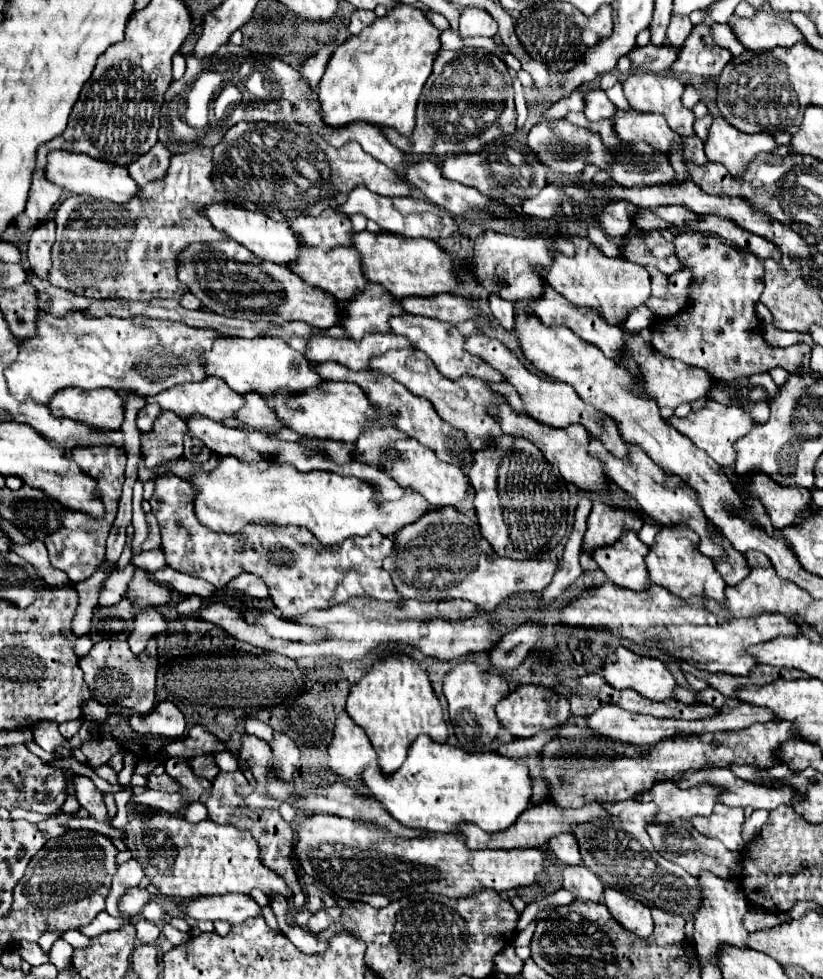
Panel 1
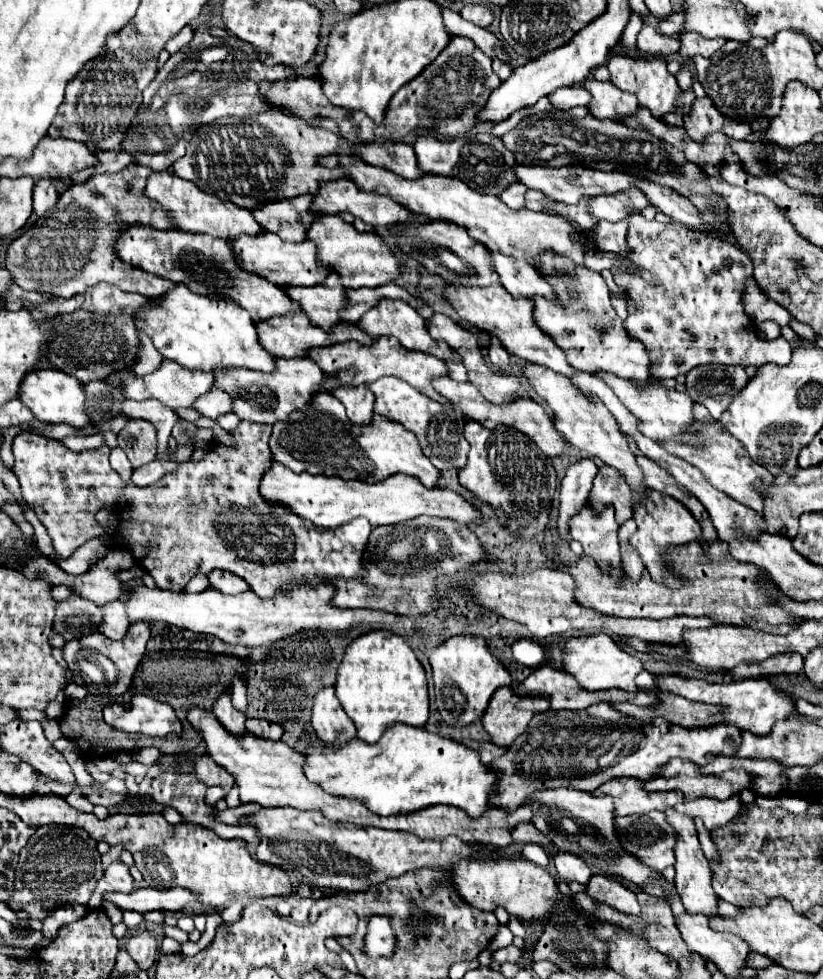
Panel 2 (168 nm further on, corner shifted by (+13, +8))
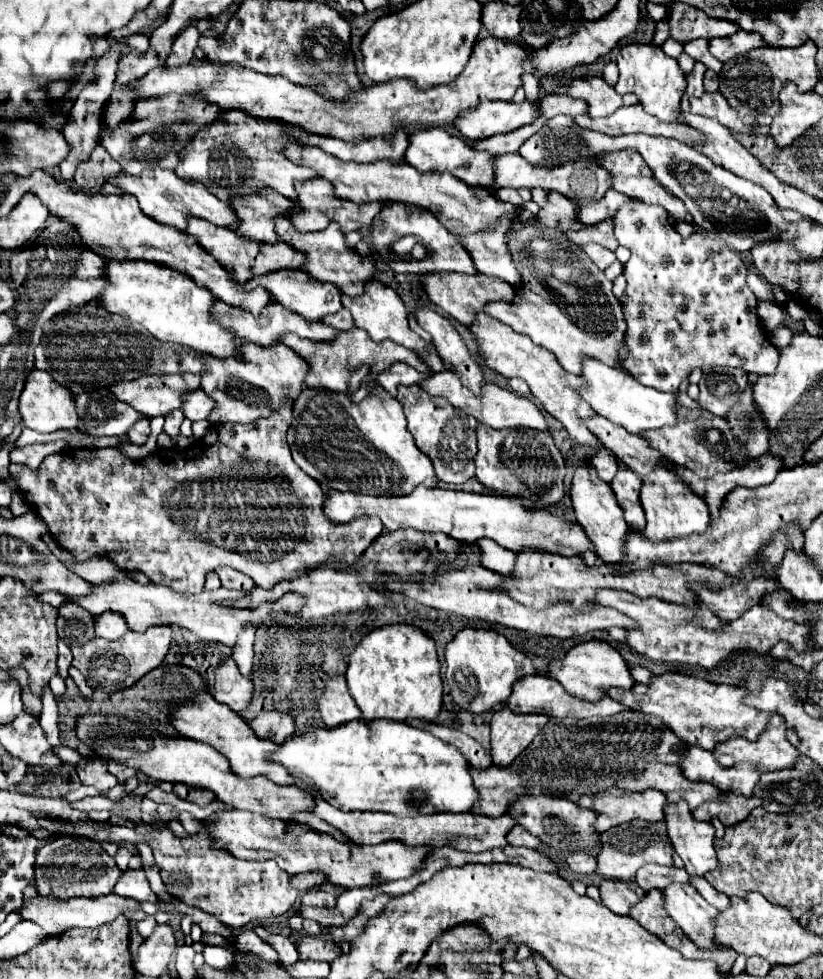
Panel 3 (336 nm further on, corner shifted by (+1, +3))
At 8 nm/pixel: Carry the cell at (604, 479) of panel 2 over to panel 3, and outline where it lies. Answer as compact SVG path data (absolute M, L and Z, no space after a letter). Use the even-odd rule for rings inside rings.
M629 468L619 470L611 482L613 494L625 512L625 522L633 530L643 530L643 524L645 524L645 516L643 516L643 508L639 500L641 484L643 484L641 478Z

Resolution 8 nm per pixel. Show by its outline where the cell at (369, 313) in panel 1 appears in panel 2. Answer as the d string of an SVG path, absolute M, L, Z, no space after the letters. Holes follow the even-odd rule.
M331 273L319 287L287 287L283 291L295 301L301 311L311 319L311 325L331 331L331 325L339 323L339 309L345 305L345 289L339 283L339 275Z

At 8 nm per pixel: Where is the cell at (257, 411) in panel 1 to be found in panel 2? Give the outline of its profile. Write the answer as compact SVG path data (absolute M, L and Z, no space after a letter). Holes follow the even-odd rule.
M211 389L207 391L207 395L201 395L195 403L193 403L193 409L203 415L203 417L209 417L209 419L217 419L219 415L223 413L229 413L231 411L231 395L219 391L219 389Z

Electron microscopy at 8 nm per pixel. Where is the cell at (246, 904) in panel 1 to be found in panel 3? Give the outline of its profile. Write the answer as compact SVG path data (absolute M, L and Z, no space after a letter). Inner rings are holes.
M107 894L107 896L99 896L99 898L71 898L67 902L59 902L55 898L33 898L27 906L21 908L21 916L25 920L31 920L35 924L39 924L49 936L51 934L59 934L65 932L73 926L77 928L97 928L105 922L115 920L119 914L123 914L125 910L139 910L140 904L133 898L117 896L117 894Z

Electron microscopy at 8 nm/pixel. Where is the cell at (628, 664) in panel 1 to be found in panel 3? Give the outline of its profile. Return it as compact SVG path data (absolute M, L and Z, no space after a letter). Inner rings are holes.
M587 640L587 642L581 642L577 646L573 646L565 654L565 658L561 660L559 666L557 666L557 662L551 666L549 676L559 680L569 694L573 694L577 698L583 698L583 700L589 700L589 702L601 700L603 696L607 696L607 692L611 688L629 690L629 688L635 686L635 680L633 680L633 676L629 672L629 664L605 640Z

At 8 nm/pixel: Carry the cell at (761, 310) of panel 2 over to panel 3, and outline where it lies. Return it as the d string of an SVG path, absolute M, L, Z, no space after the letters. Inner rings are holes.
M749 272L747 276L747 284L753 290L753 294L757 296L757 300L767 300L767 302L777 302L775 294L773 294L773 286L767 284L767 280L763 280L763 276Z

